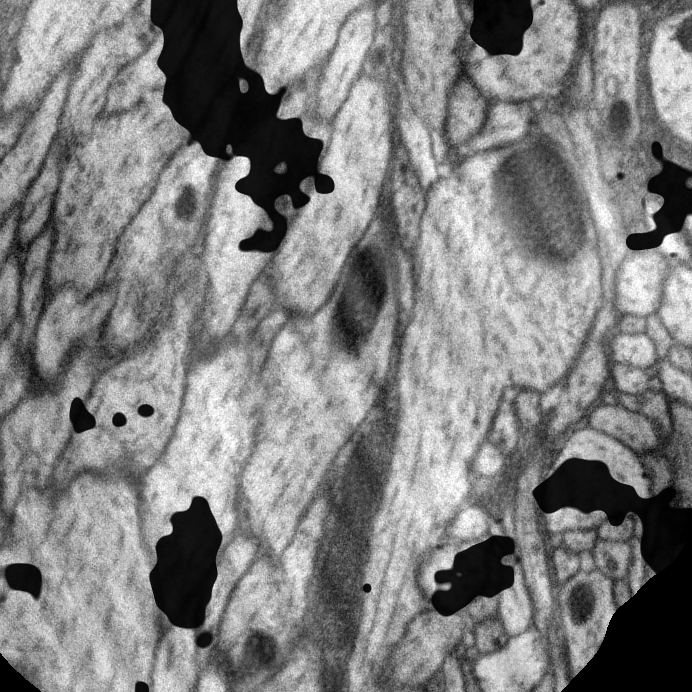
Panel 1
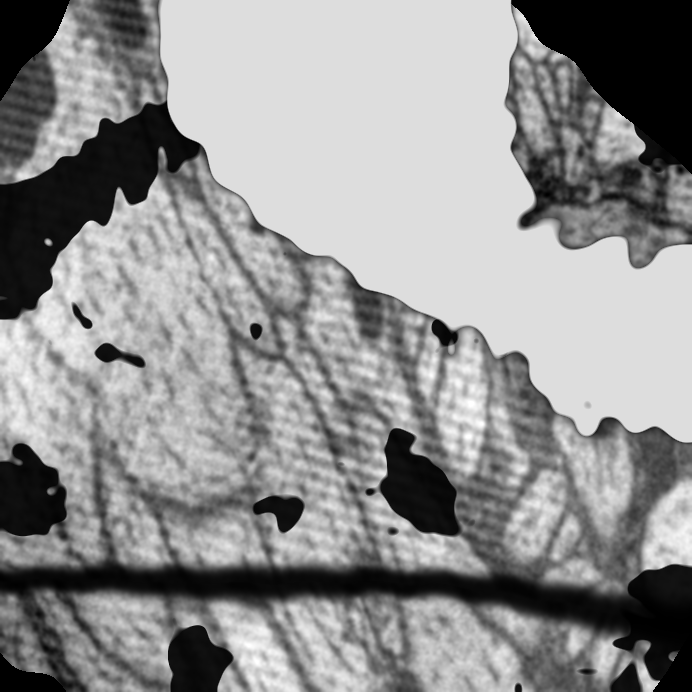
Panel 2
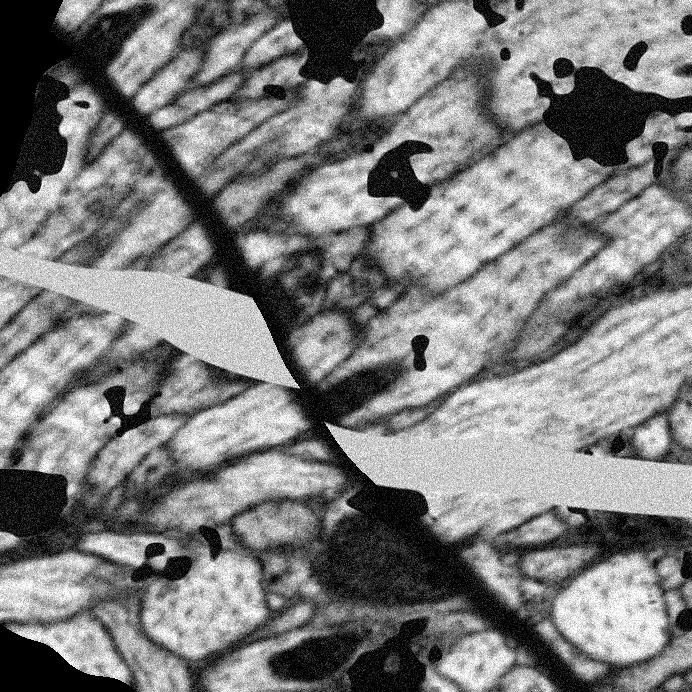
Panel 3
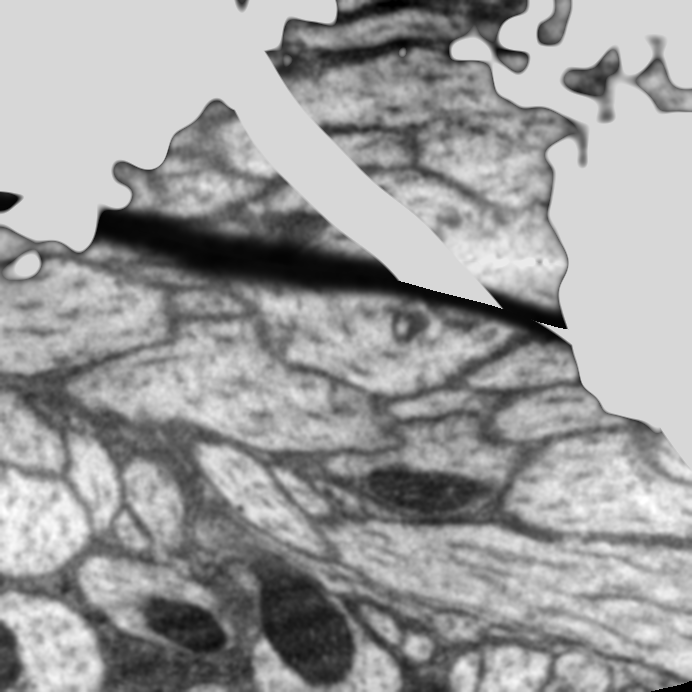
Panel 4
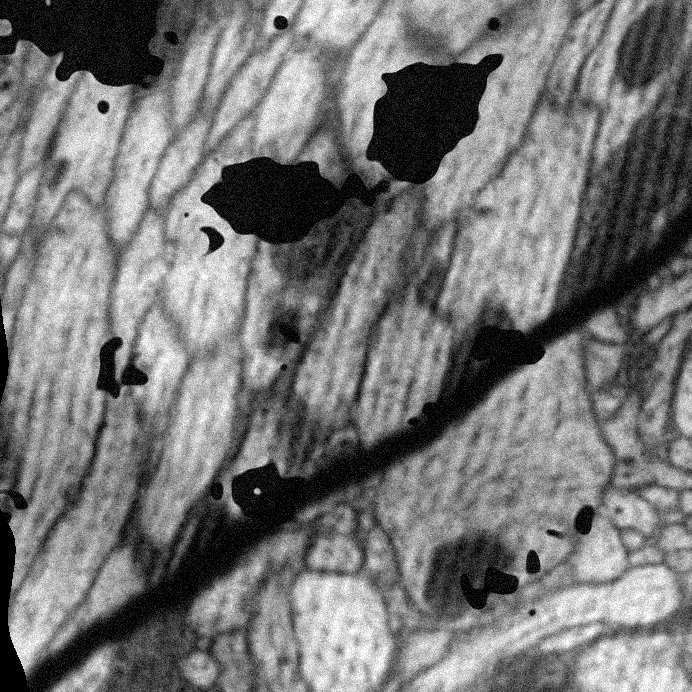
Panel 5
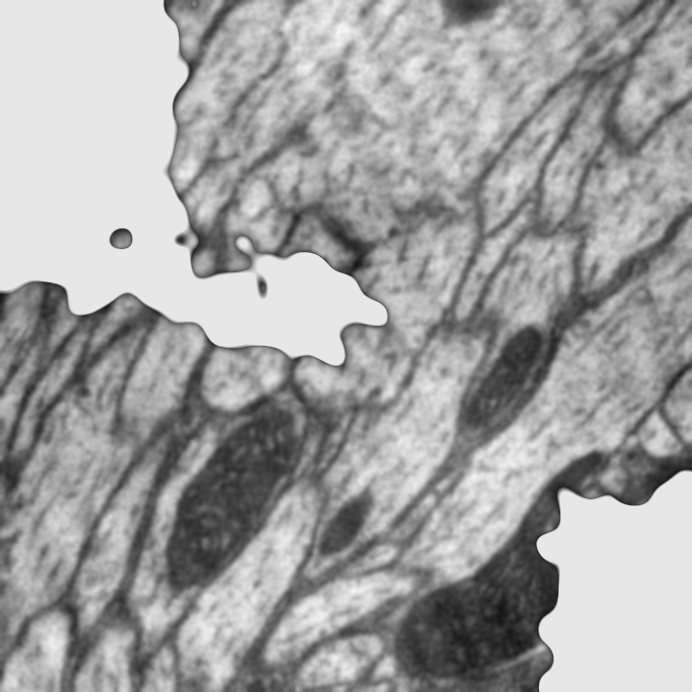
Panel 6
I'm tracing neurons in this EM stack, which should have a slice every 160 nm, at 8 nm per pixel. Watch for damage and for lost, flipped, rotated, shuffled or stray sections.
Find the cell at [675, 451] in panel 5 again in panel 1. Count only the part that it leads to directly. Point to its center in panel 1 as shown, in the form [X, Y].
[634, 429]

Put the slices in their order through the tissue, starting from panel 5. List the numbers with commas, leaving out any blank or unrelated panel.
5, 1, 3, 6, 4, 2

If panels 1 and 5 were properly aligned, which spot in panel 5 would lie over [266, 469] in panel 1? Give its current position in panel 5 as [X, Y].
[518, 210]

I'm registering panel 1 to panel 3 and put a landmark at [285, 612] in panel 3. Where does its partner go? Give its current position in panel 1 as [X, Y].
[566, 120]

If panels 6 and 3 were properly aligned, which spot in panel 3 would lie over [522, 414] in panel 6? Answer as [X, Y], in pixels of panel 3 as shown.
[535, 378]

